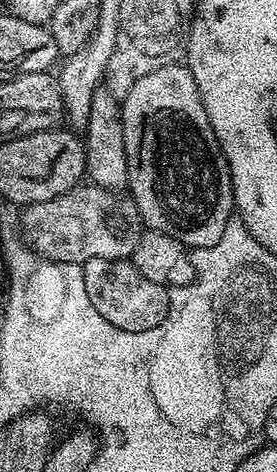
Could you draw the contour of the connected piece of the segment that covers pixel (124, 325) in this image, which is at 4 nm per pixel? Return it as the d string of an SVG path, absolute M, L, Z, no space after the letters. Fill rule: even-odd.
M95 257L84 263L83 270L87 297L91 297L91 305L95 305L95 313L99 313L99 317L103 317L103 321L107 321L115 329L123 329L127 333L143 333L147 329L155 329L168 317L170 292L166 284L149 281L129 261Z

